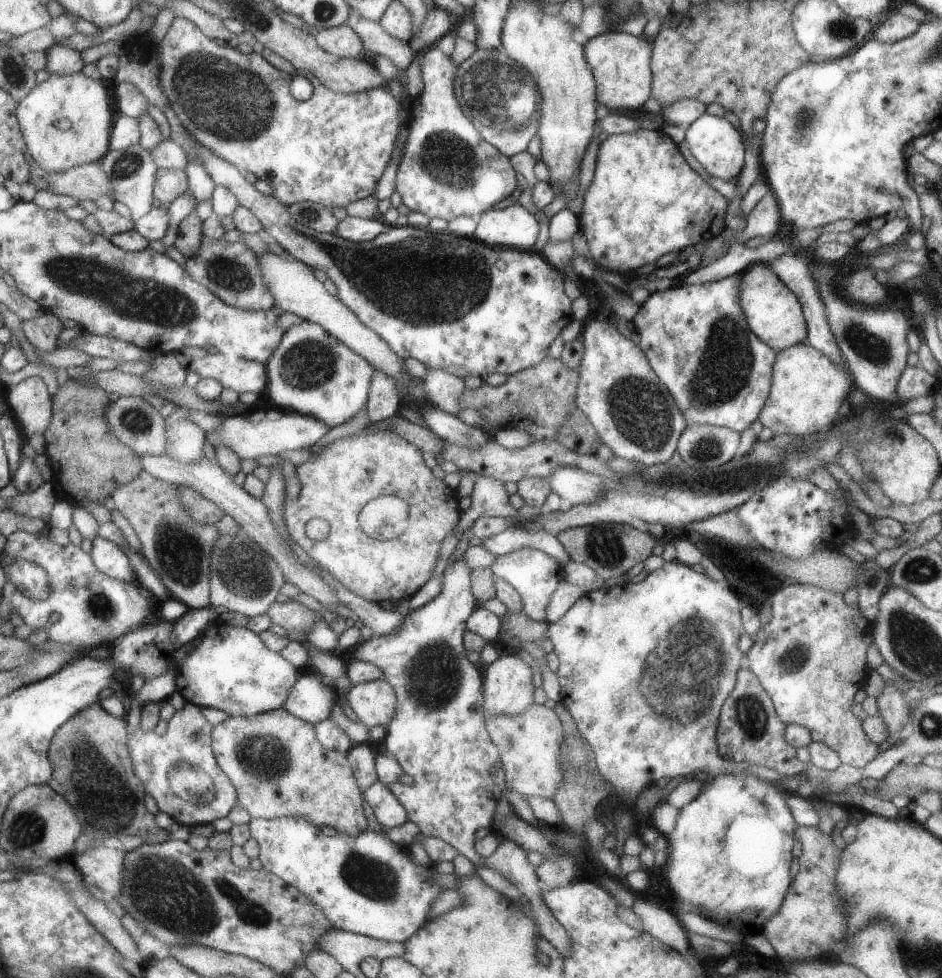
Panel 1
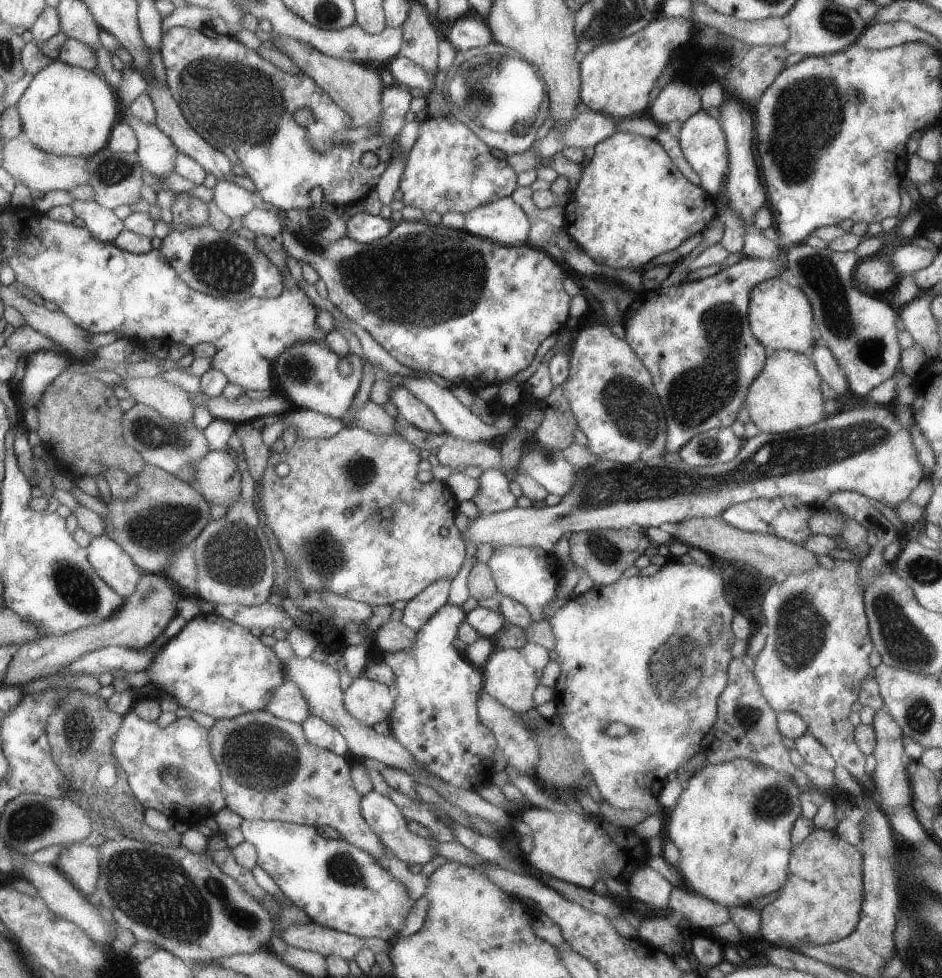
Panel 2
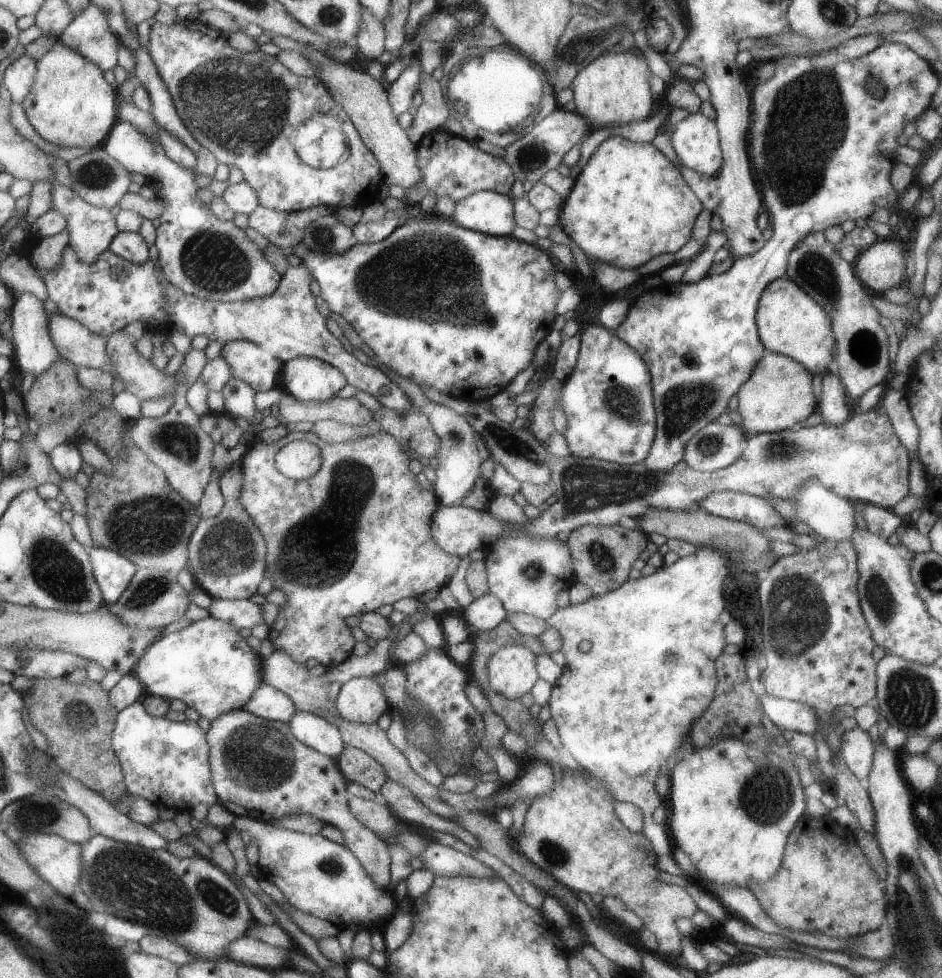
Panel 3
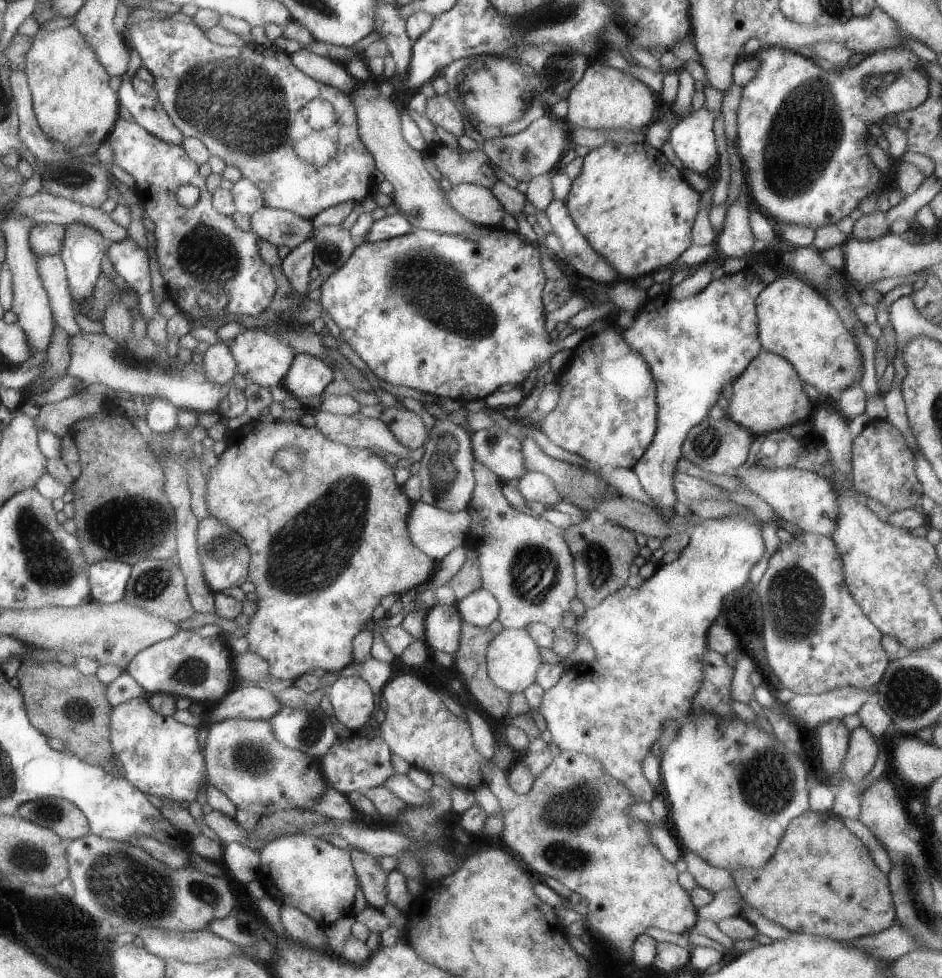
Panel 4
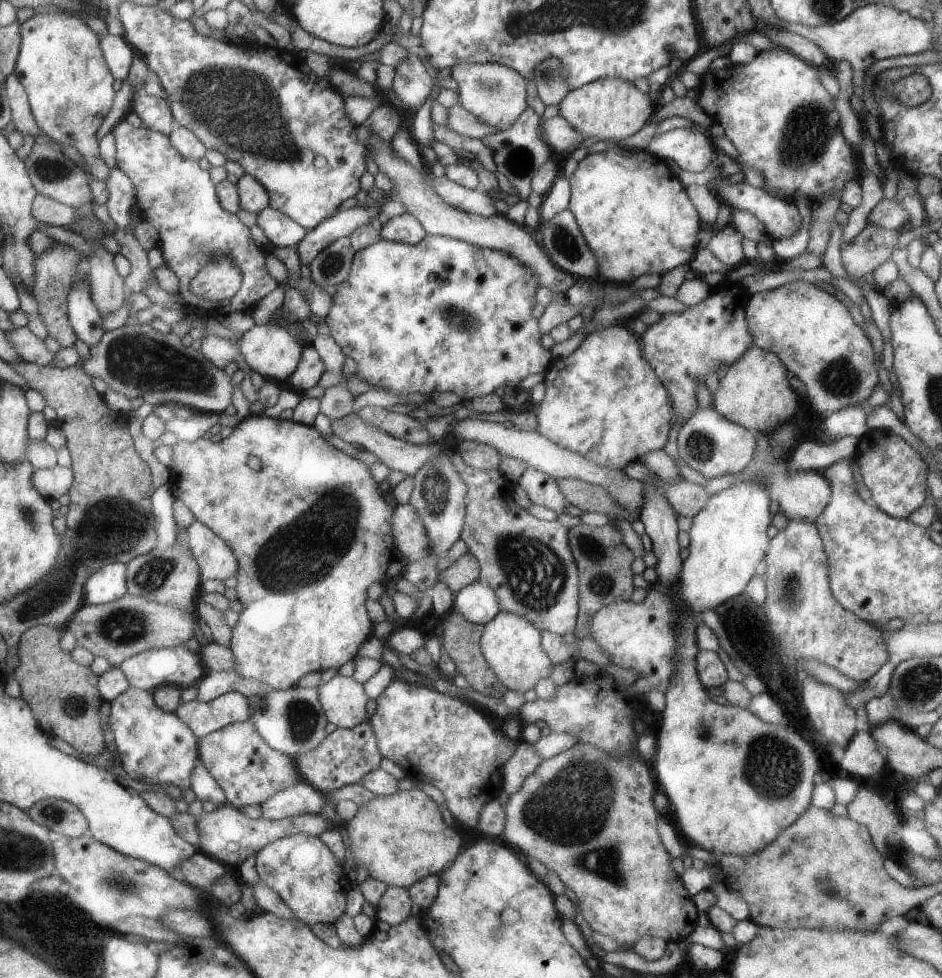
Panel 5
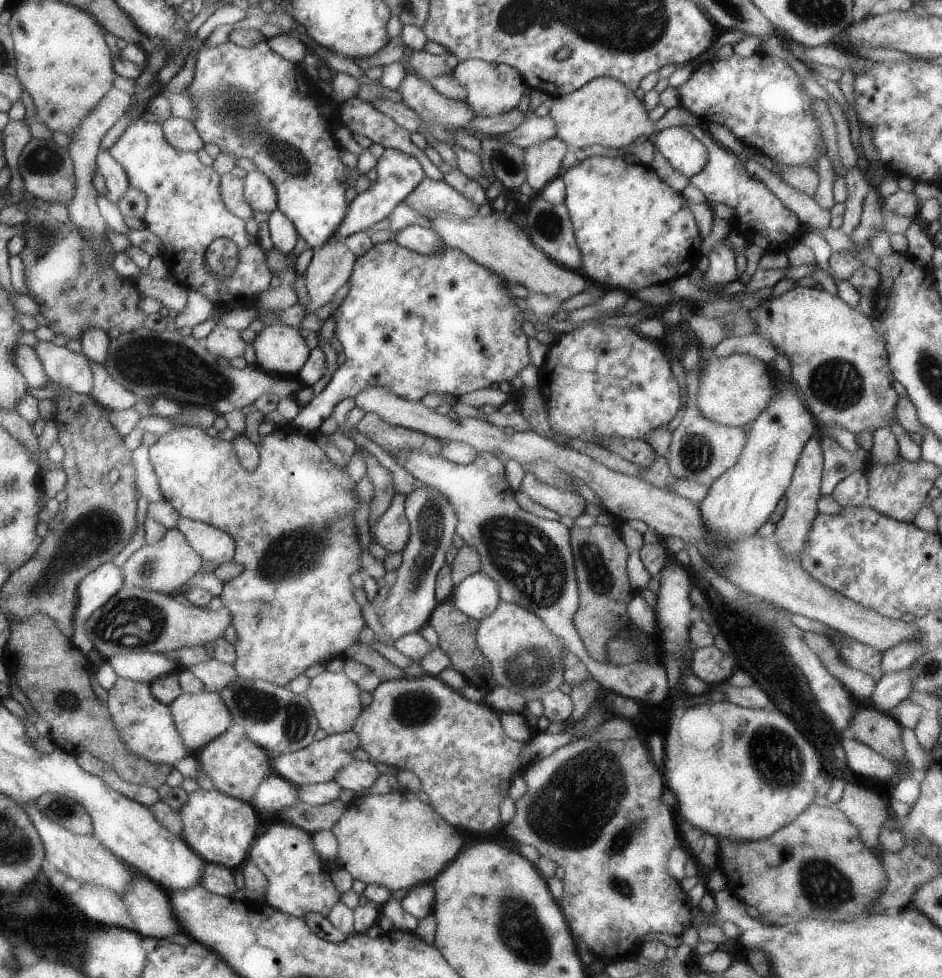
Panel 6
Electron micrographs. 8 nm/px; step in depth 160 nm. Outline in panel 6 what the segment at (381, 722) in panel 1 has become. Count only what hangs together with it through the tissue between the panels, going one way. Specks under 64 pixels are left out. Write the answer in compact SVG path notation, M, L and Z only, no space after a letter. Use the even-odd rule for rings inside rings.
M324 671L310 678L309 686L307 686L307 690L303 695L307 698L308 704L311 706L313 714L315 714L318 728L329 736L352 731L351 726L353 726L355 718L359 716L359 712L362 710L359 694L361 692L356 684L351 682L344 673Z

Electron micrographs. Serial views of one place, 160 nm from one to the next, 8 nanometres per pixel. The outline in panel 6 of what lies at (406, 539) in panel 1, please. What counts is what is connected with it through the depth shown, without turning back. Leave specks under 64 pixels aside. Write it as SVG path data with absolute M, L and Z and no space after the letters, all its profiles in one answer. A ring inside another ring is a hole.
M177 426L171 432L159 435L155 444L148 448L148 458L158 479L158 486L164 500L175 508L175 511L183 517L198 521L230 536L234 543L233 561L239 564L243 570L238 576L223 584L221 588L222 606L227 608L231 614L231 626L235 628L237 642L234 646L235 662L232 665L236 675L246 680L265 680L276 686L286 686L291 680L297 678L309 666L323 664L333 659L344 657L344 652L353 644L358 642L359 632L363 630L365 622L361 616L360 607L353 596L353 584L349 576L358 572L361 568L361 544L355 528L355 514L358 499L355 492L355 484L349 480L344 468L337 468L330 458L325 456L324 450L315 444L313 435L301 434L290 426L279 430L263 429L260 432L260 442L257 447L259 452L259 463L256 468L249 472L245 470L237 460L232 442L219 440L217 437L209 437L204 430L195 427Z

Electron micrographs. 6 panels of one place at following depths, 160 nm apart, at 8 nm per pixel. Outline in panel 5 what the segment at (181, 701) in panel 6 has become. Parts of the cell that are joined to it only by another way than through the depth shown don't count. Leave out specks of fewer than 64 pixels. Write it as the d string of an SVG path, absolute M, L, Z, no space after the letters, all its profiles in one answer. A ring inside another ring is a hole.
M229 691L209 702L181 702L174 714L185 724L197 740L229 724L241 723L249 719L247 697Z

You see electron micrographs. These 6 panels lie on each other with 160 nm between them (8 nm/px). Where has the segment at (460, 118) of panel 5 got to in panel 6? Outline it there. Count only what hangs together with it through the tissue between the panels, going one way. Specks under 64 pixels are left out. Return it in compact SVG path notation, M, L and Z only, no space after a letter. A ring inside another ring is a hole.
M516 107L489 117L475 115L475 118L471 118L467 122L466 129L473 130L473 132L477 132L481 136L499 136L499 134L507 134L507 132L520 126L524 118L525 114Z

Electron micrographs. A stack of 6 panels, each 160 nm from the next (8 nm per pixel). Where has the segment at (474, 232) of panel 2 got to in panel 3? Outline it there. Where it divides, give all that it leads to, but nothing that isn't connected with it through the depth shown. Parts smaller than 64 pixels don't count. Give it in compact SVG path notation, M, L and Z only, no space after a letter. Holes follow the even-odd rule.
M478 191L455 202L450 220L458 226L490 236L511 236L515 225L509 195Z

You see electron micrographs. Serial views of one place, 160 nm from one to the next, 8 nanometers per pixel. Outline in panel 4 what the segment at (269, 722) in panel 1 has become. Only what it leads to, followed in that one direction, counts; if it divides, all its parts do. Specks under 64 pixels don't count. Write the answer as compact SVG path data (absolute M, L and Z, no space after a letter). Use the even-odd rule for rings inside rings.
M231 718L208 724L207 728L208 733L202 749L207 783L215 786L241 810L253 812L260 817L281 810L305 809L309 804L313 806L313 800L317 800L319 794L323 794L325 788L328 788L319 772L317 758L279 744L271 732L269 721ZM350 848L348 853L366 904L381 911L387 902L386 873L371 854L367 854L359 848Z

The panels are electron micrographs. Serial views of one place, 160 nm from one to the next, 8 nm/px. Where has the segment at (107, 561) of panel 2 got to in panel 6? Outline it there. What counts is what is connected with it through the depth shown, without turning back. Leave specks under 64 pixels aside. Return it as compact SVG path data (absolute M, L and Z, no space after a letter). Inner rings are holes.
M104 563L85 574L77 584L77 605L71 618L73 630L70 642L83 654L93 650L93 646L85 634L85 620L97 608L111 599L122 587L124 581L119 567L112 563Z

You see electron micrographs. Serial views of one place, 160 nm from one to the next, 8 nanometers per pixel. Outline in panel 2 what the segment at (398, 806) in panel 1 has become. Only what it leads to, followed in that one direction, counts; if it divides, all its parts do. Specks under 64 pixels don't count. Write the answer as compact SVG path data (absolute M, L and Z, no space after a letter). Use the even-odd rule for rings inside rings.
M371 790L361 797L359 808L363 820L371 827L383 846L387 846L399 860L406 862L407 866L411 864L421 864L423 866L438 854L436 849L438 841L433 837L423 838L412 833L408 829L407 820L401 814L399 808L386 796Z

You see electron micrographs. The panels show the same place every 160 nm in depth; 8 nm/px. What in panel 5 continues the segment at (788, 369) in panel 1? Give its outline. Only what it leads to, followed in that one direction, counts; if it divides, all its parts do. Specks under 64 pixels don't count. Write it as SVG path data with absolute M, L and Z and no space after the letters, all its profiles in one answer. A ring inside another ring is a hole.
M750 347L719 373L717 390L711 394L711 408L724 419L751 432L773 432L797 412L797 394L787 382L787 370L774 353Z

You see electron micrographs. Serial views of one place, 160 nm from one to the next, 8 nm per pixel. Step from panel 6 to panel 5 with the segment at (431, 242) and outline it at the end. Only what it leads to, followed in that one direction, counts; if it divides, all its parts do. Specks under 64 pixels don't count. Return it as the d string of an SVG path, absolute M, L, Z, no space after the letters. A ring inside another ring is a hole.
M407 212L389 218L379 230L380 239L409 246L417 244L425 235L421 224Z

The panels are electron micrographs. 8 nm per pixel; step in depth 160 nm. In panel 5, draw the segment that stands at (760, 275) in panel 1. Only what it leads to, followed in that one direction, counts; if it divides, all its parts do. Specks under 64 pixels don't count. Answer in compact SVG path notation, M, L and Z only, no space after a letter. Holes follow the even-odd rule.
M793 281L774 290L752 294L745 305L745 322L752 345L774 353L784 368L803 383L808 401L818 414L830 415L847 406L862 405L879 384L876 359L868 336L853 322L841 302L813 284Z

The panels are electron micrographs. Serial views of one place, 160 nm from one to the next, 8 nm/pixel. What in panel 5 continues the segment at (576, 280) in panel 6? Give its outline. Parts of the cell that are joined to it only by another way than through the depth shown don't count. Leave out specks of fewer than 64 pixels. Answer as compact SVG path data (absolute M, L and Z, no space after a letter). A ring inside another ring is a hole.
M371 133L369 146L366 148L371 155L370 159L377 165L378 172L383 173L393 185L392 195L404 205L405 211L421 224L426 234L447 236L447 238L463 240L477 248L511 254L515 256L519 264L523 264L525 268L531 268L538 287L549 288L553 293L564 292L573 285L574 277L558 268L550 260L544 248L535 243L523 225L512 222L504 214L496 213L488 218L483 218L467 214L467 212L459 211L443 203L443 200L440 200L429 186L429 173L424 177L419 172L415 172L411 164L407 164L405 160L399 160L399 156L393 156L389 141L381 140L373 133Z

